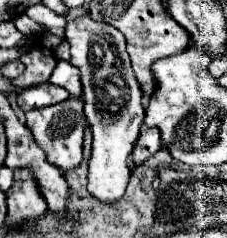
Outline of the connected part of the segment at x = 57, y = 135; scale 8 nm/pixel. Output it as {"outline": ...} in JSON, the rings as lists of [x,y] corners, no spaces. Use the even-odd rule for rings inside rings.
{"outline":[[[68,98],[66,102],[42,110],[30,110],[26,114],[26,126],[32,130],[36,144],[46,152],[46,162],[62,172],[76,168],[82,160],[82,134],[86,124],[82,108],[84,102],[80,98]]]}

